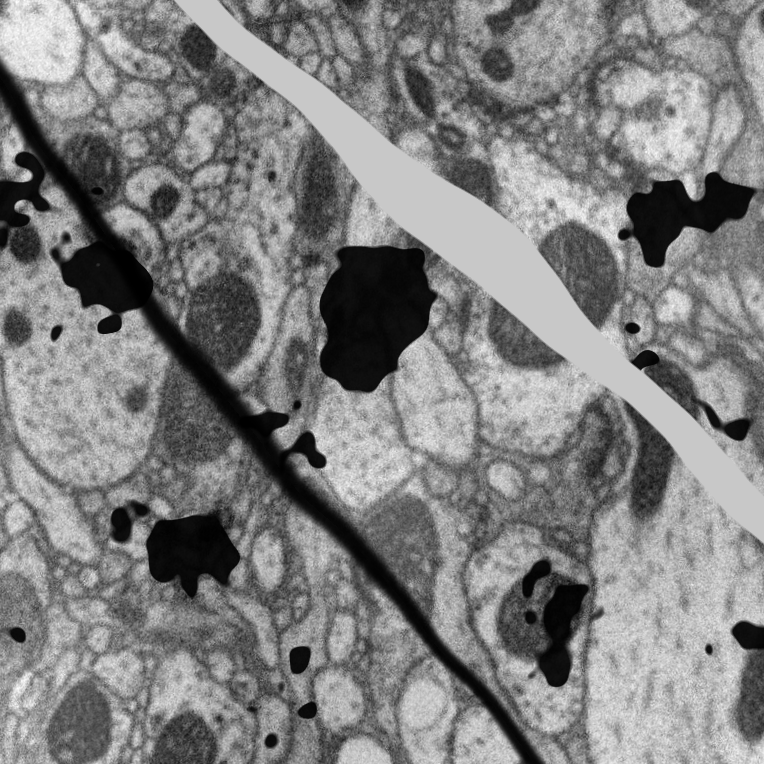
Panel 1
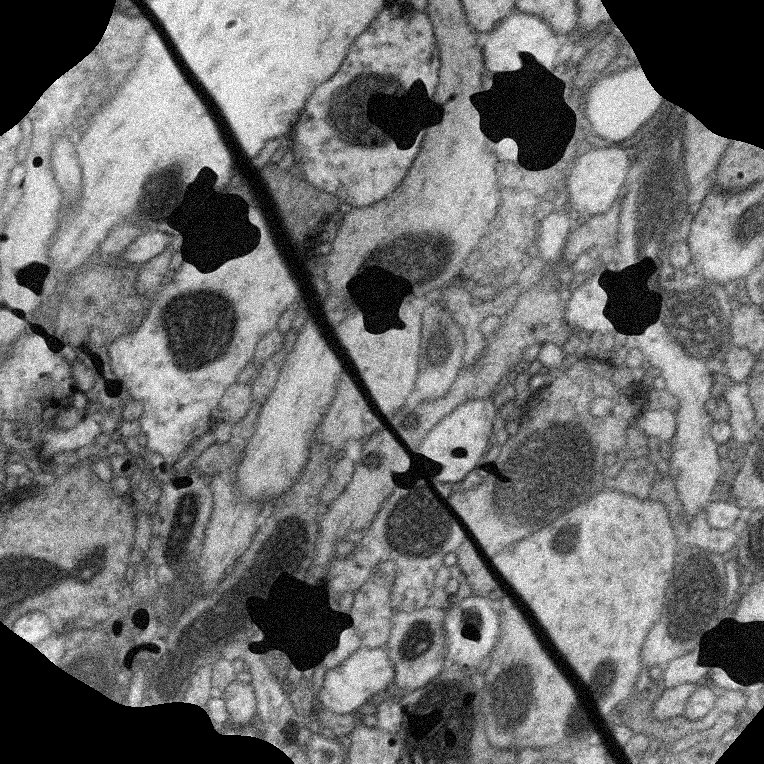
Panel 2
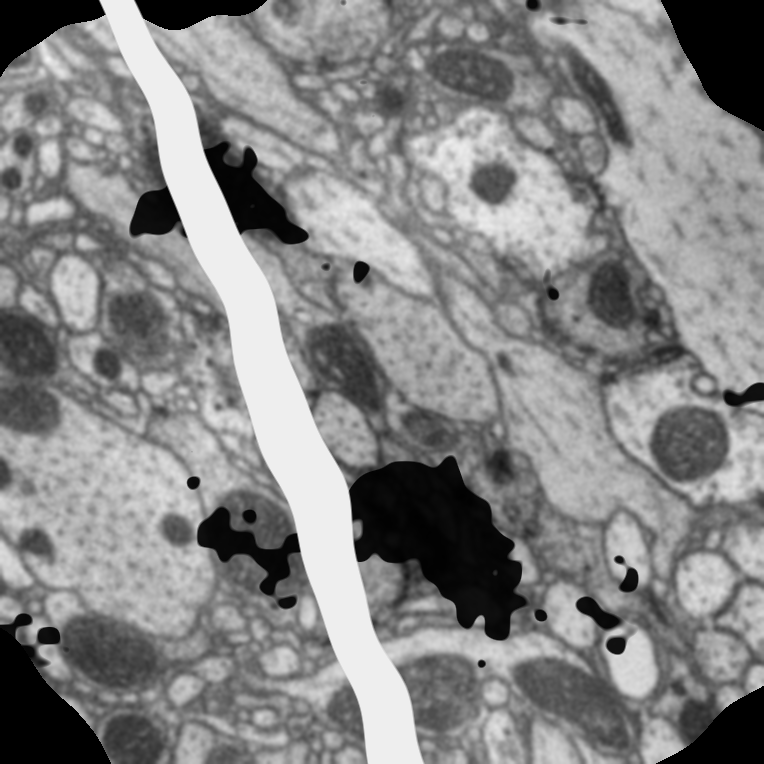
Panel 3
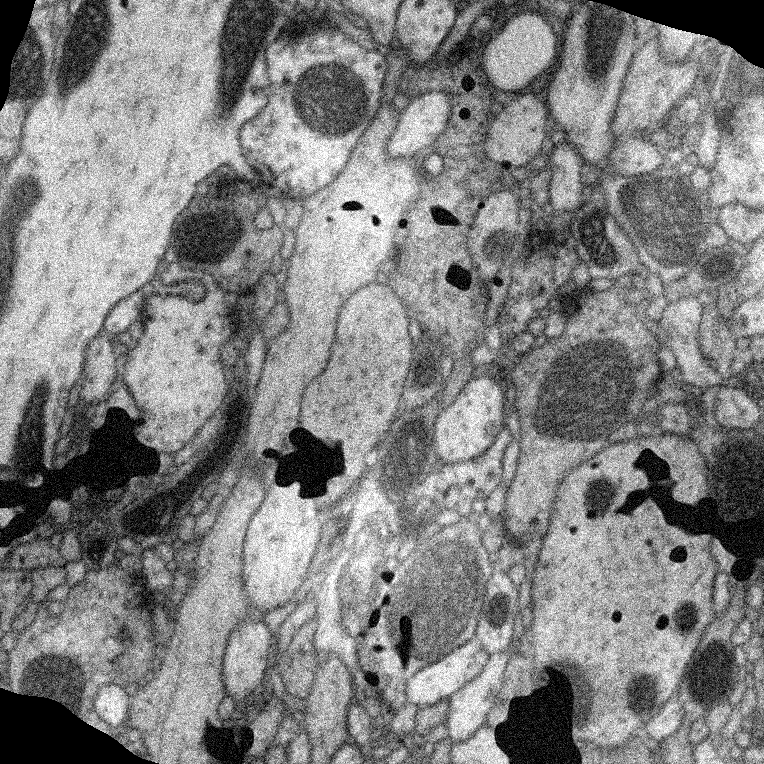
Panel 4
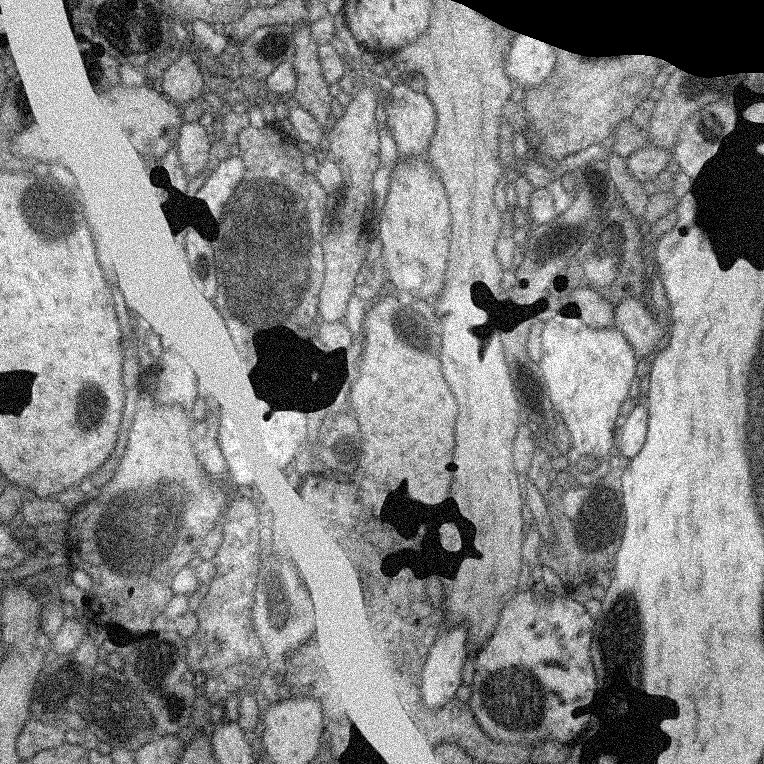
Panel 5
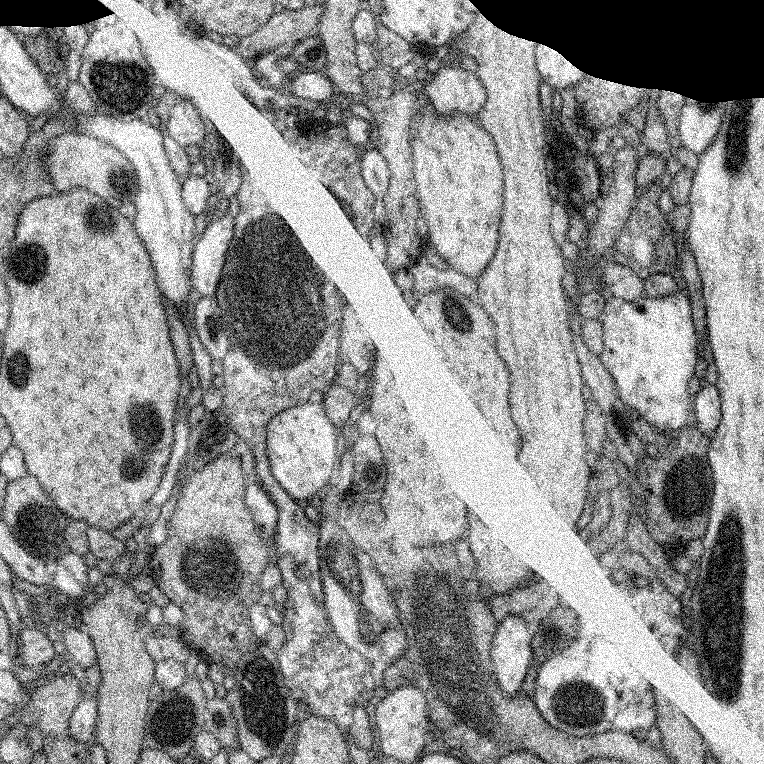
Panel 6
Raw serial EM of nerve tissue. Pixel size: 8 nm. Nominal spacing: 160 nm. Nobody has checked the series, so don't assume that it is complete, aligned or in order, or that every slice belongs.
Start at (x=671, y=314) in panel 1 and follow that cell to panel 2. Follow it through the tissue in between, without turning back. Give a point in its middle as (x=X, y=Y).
(x=148, y=245)

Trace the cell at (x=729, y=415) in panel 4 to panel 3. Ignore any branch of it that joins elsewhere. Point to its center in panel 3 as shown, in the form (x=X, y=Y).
(x=187, y=687)

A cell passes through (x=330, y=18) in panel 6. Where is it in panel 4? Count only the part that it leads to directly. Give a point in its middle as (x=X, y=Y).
(x=330, y=696)

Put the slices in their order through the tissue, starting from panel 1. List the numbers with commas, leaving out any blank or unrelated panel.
1, 2, 3, 4, 5, 6

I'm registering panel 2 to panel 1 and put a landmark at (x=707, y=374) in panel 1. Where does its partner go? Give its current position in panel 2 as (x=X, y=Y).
(x=142, y=171)

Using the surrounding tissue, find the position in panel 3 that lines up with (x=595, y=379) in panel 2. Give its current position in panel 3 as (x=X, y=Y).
(x=377, y=585)

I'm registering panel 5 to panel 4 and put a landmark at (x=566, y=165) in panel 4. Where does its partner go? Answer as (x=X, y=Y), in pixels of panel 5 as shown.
(x=225, y=729)

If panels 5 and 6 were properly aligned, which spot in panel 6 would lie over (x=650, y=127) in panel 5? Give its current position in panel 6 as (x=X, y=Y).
(x=657, y=115)

